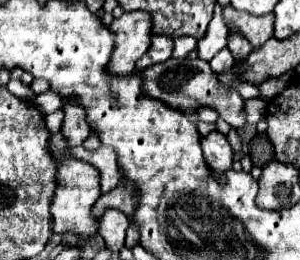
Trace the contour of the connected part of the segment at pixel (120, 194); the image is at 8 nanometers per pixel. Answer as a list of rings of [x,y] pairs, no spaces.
[[[120,183],[116,189],[112,189],[110,193],[104,193],[98,199],[98,203],[94,207],[94,213],[96,215],[102,215],[106,209],[118,209],[124,215],[132,215],[132,211],[138,205],[136,203],[138,199],[134,199],[136,195],[132,195],[132,193],[136,193],[134,191],[134,183]]]

